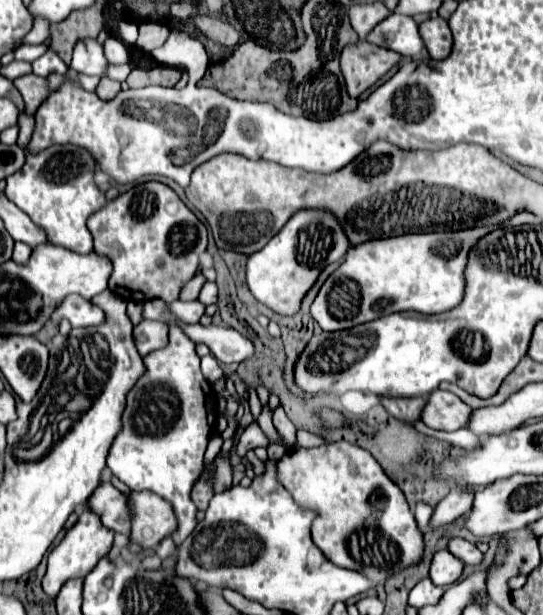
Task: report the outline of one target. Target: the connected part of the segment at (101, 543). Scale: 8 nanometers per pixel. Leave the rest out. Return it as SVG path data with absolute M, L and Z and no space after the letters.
M88 508L82 512L82 516L78 518L78 522L66 532L66 536L60 540L60 544L48 554L48 568L46 568L46 574L42 578L42 590L56 598L60 588L68 582L68 580L74 580L74 578L84 578L84 574L88 574L102 556L106 556L112 548L112 536L114 532L104 528L100 518L90 512Z

